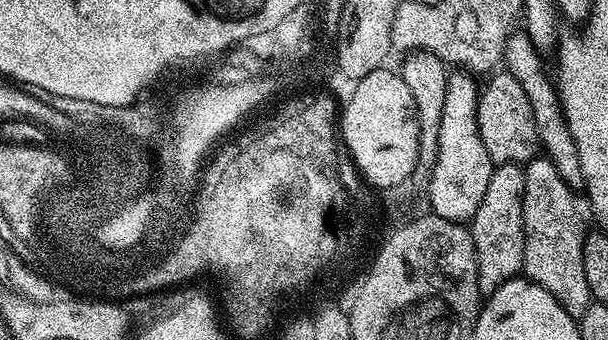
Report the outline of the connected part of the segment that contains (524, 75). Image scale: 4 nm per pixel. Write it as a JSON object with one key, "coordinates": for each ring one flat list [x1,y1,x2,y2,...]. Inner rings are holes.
{"coordinates":[[515,30,507,37,502,63,505,65,505,71,513,74,513,78,517,78,517,82,521,82,521,90,525,90,525,98,529,98,529,106,533,110,531,121,535,123,542,151,545,153,546,159,551,160,557,166,565,183,570,188,578,189,583,183,583,171,577,154,577,142,569,130,567,119,563,113,563,103,552,79,550,82,547,78,542,60,544,59,540,53,536,52,526,31]]}

